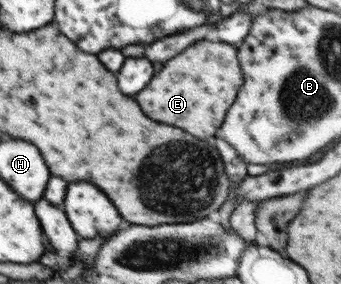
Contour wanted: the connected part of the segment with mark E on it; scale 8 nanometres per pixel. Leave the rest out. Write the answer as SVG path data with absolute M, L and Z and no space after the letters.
M199 40L177 57L169 59L165 67L151 79L151 83L135 95L143 113L165 125L187 129L199 139L207 140L216 135L226 118L226 111L236 100L243 85L244 75L239 63L238 49L234 44Z

